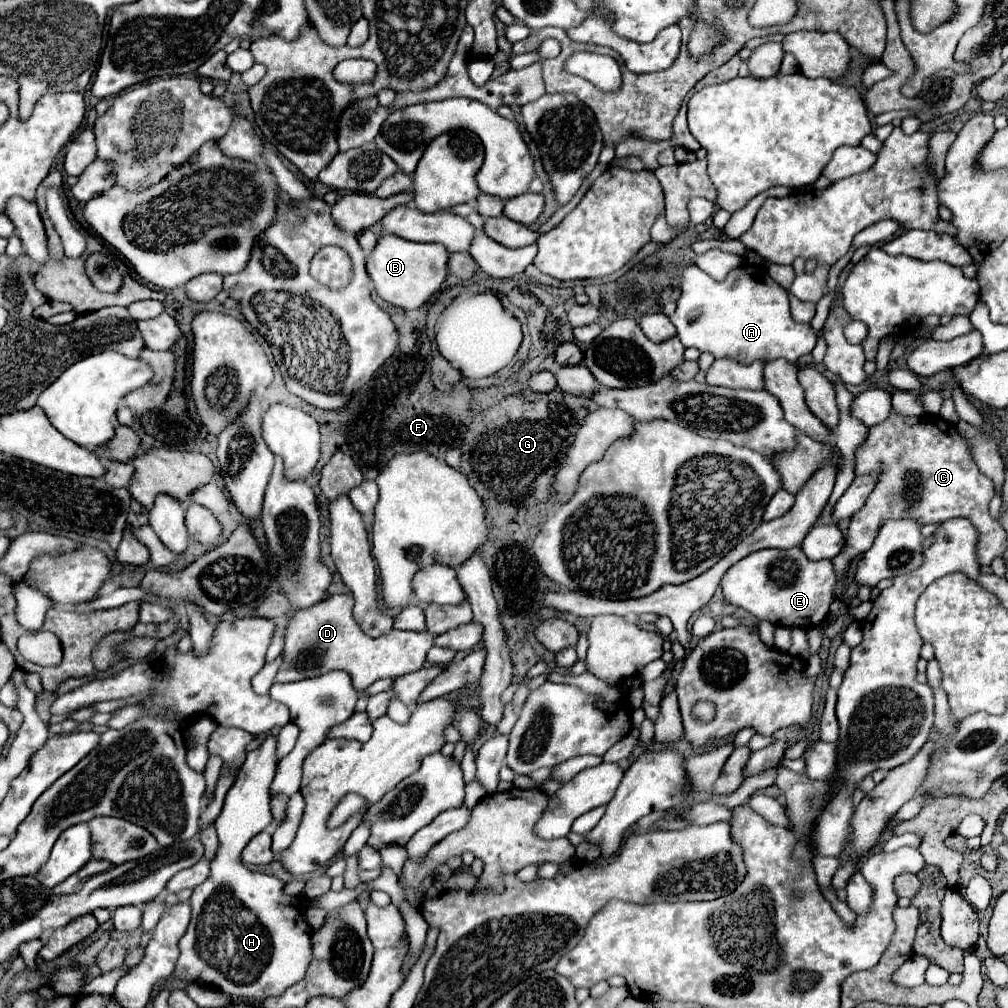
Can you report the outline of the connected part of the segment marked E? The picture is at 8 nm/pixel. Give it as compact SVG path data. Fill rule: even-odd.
M797 546L787 550L759 550L745 556L725 572L721 590L729 604L749 610L759 620L769 620L785 628L815 628L827 620L835 582L837 576L831 560L811 562L801 546Z

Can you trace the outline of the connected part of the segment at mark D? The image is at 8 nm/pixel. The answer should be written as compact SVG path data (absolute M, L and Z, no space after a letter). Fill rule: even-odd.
M333 594L313 604L311 608L299 610L287 624L285 630L285 648L283 648L283 664L275 676L275 682L297 682L311 676L323 676L331 670L343 670L351 676L355 690L369 688L375 680L381 678L395 678L409 672L423 668L425 654L433 646L433 636L429 632L405 632L405 630L391 630L387 636L369 638L363 634L359 624L353 618L353 596L351 594Z

